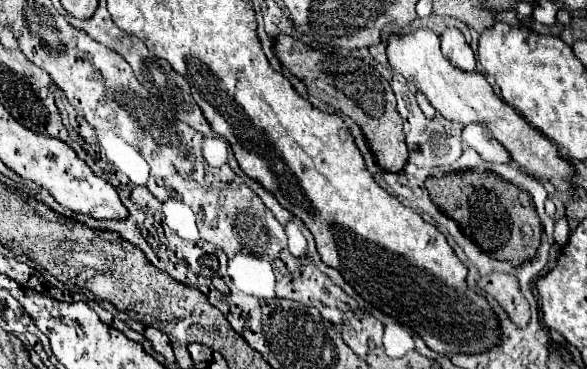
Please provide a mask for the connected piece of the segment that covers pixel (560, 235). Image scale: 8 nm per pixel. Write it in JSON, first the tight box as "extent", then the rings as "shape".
{"extent":[554,216,570,246],"shape":[[[562,216],[562,218],[558,218],[556,220],[556,228],[554,228],[554,240],[560,244],[560,246],[564,246],[566,242],[568,242],[568,234],[570,230],[568,230],[568,218],[566,216]]]}

